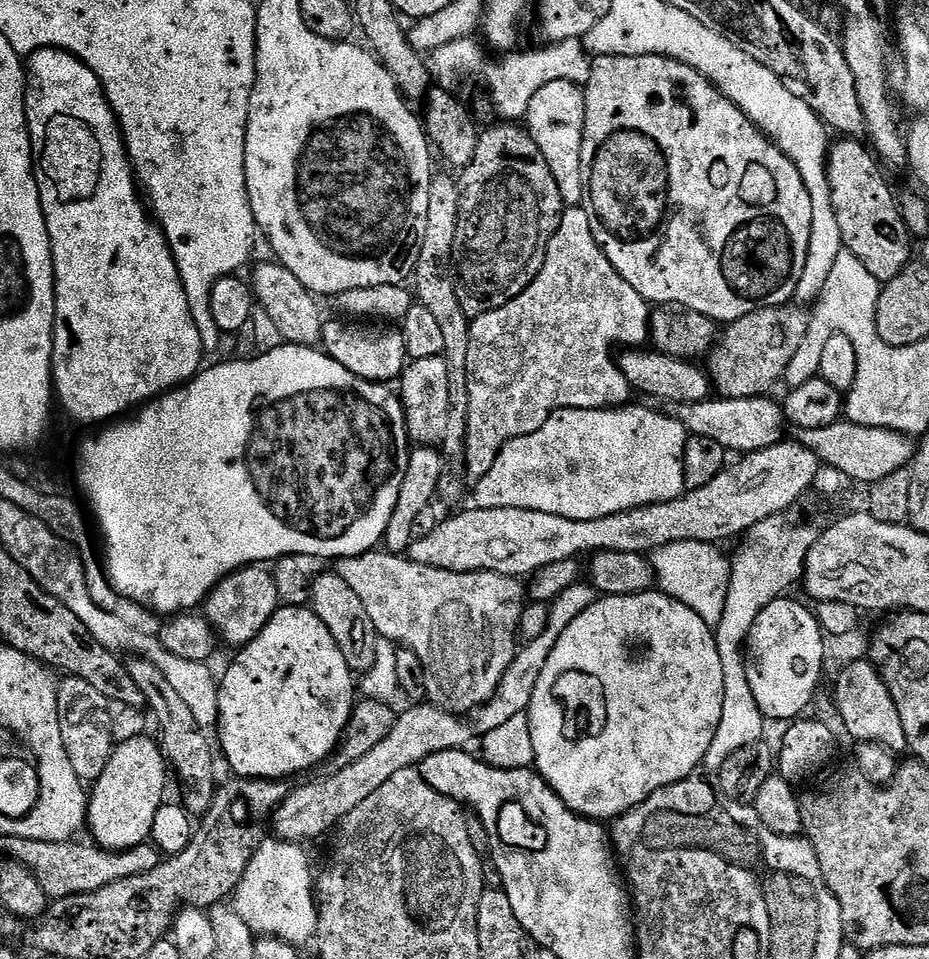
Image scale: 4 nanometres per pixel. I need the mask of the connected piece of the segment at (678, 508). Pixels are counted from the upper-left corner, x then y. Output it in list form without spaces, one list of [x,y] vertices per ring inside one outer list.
[[[783,440],[762,451],[747,453],[733,485],[716,497],[707,491],[693,491],[666,503],[633,508],[610,518],[580,520],[580,528],[600,528],[604,536],[600,536],[600,544],[584,544],[584,548],[576,548],[576,557],[598,552],[647,555],[678,542],[718,544],[722,540],[716,536],[716,532],[720,532],[720,528],[728,528],[728,524],[732,524],[732,532],[728,534],[734,540],[766,520],[783,517],[782,514],[790,511],[814,490],[824,496],[841,491],[842,477],[836,468],[822,464],[820,456],[801,443],[788,443]]]

